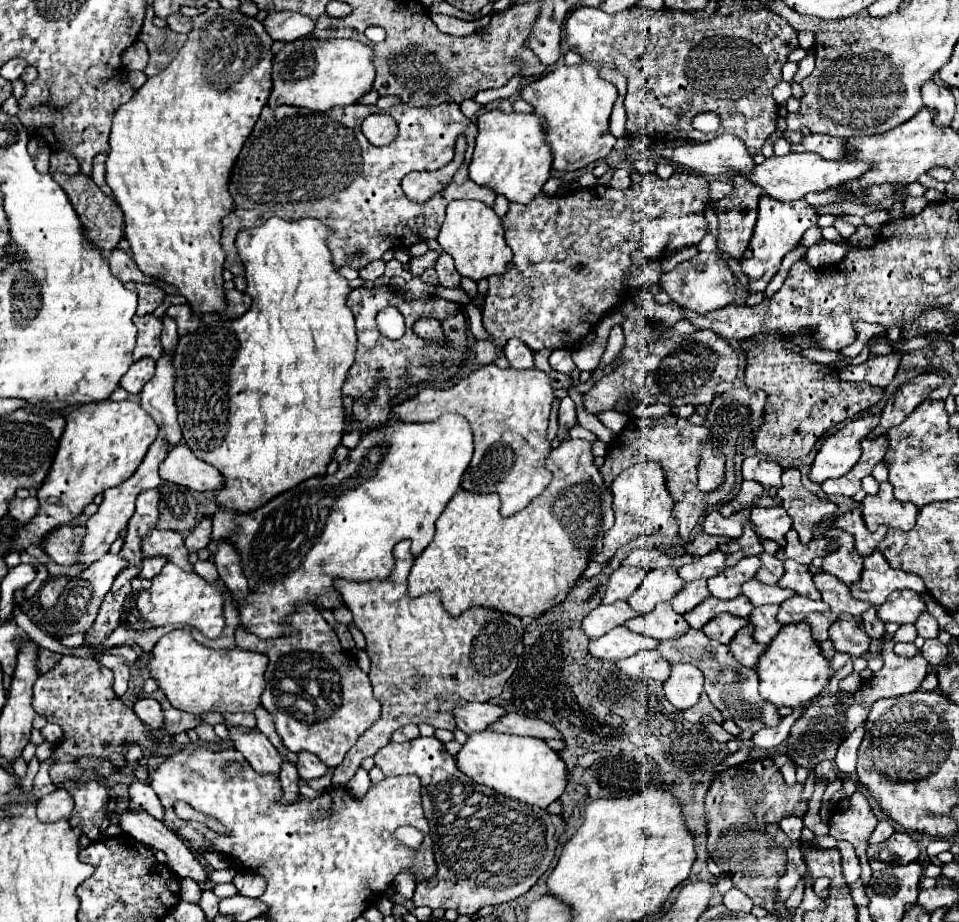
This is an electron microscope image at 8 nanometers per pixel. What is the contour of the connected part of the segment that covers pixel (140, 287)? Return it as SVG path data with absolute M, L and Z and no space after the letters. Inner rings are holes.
M129 282L125 284L129 290L137 292L139 296L139 308L137 308L137 314L149 314L153 312L157 306L163 304L165 300L165 292L157 286L149 286L149 284L137 284L137 282Z

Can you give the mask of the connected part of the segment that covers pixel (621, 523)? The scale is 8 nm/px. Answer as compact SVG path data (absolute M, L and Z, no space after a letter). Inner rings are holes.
M643 462L637 466L631 466L623 470L611 484L613 492L613 512L615 512L615 524L605 534L603 550L595 556L597 562L607 562L613 558L619 546L627 544L631 538L641 534L677 534L677 520L673 518L675 498L669 494L665 486L665 468L659 462Z

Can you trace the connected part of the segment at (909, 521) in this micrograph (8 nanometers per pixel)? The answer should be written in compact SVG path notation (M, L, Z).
M883 482L875 496L863 498L861 512L869 532L875 532L881 524L899 530L911 530L915 526L919 508L911 502L899 502L893 496L893 486L889 482Z

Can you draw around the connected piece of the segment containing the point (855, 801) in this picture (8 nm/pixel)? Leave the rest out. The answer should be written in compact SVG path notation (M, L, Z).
M855 792L849 798L843 798L837 808L833 818L829 820L829 834L835 840L847 840L853 844L855 854L861 864L861 882L867 884L871 876L871 866L867 862L865 850L869 846L869 836L877 826L877 816L869 806L869 800L861 794Z

